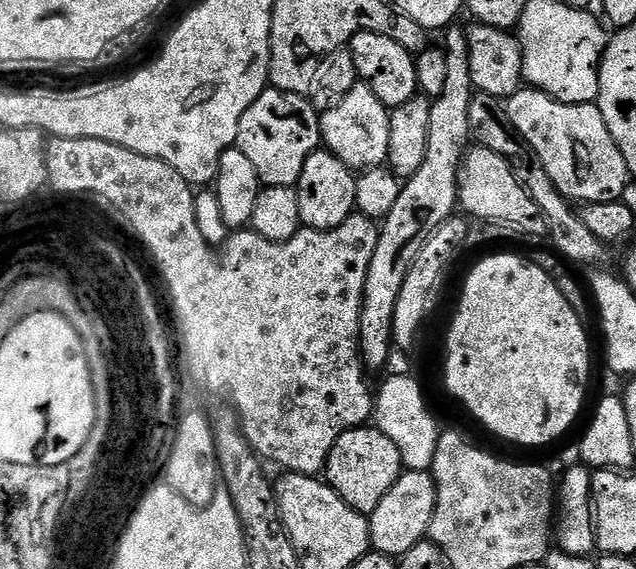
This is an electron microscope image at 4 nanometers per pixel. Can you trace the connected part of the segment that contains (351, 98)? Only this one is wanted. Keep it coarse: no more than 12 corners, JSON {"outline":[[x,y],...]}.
{"outline":[[357,84],[322,110],[327,152],[353,171],[389,151],[389,110]]}

